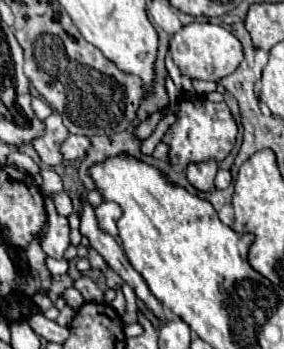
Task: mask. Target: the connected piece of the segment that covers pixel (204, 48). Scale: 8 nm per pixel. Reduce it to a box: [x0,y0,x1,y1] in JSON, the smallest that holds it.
[169,21,243,81]

